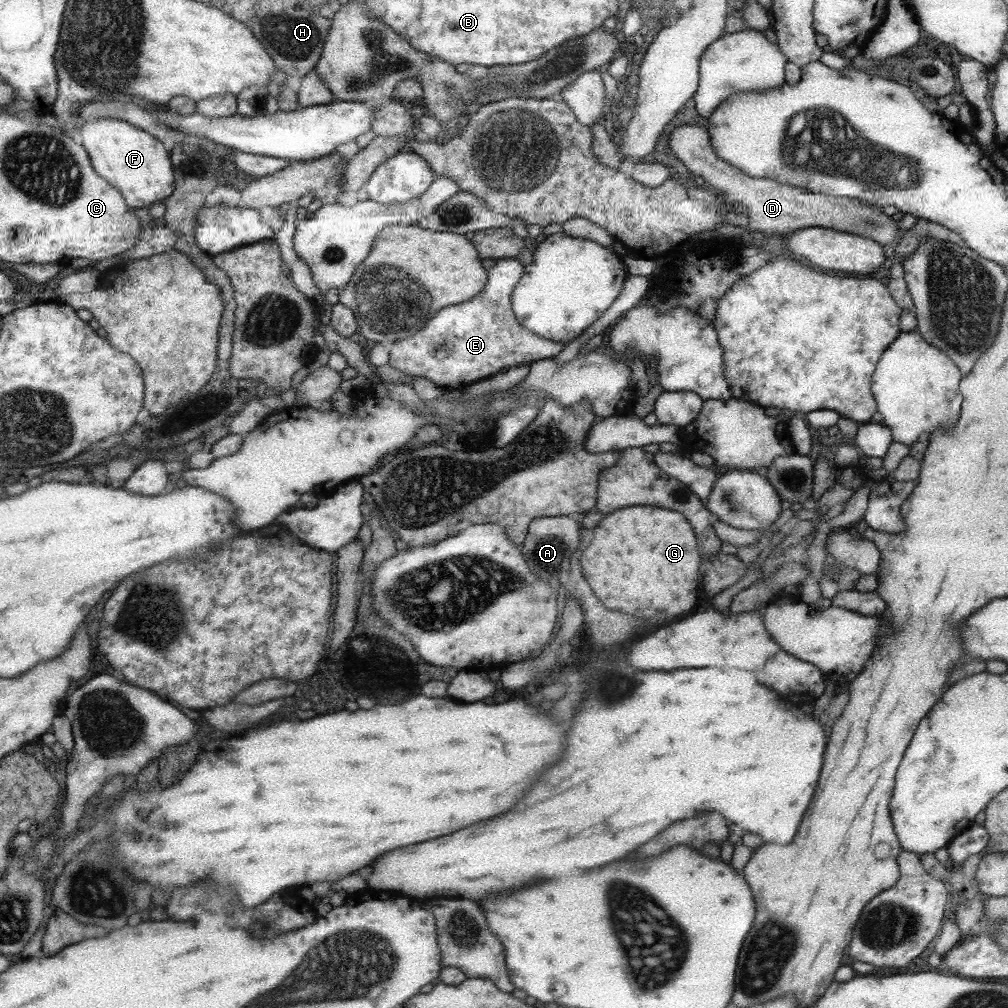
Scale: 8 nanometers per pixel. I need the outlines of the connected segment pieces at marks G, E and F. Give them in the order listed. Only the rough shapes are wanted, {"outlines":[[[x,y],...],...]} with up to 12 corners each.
{"outlines":[[[684,515],[599,520],[583,578],[611,610],[665,622],[697,600]],[[497,259],[477,297],[388,344],[389,366],[461,390],[561,352],[511,300]],[[116,118],[79,130],[95,167],[129,208],[167,198],[161,141]]]}

